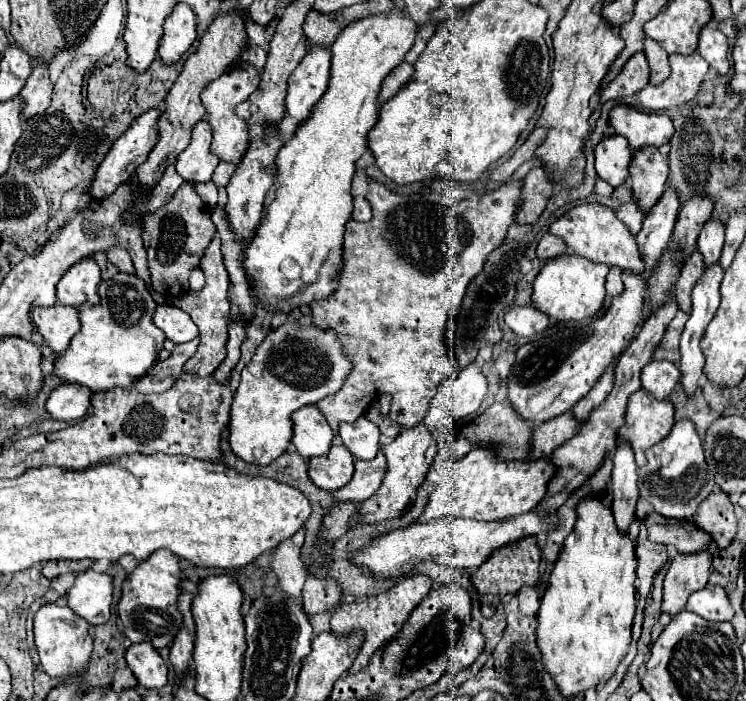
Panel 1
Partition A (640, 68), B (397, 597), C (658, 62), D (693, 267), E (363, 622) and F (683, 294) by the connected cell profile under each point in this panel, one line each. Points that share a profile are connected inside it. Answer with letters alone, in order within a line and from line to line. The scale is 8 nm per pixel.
A
B E
C
D F

